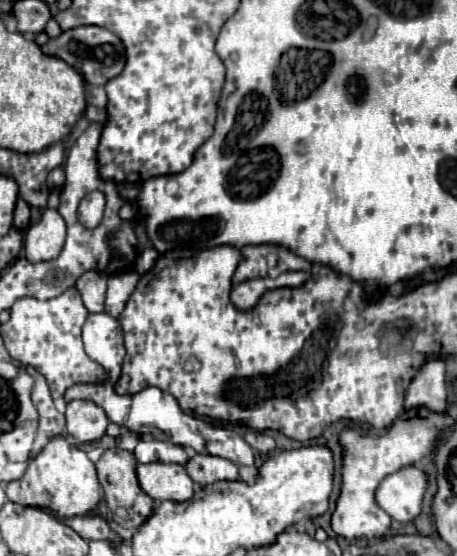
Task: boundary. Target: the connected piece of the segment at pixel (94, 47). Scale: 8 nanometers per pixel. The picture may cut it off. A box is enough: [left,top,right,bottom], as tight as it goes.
[43,25,125,85]

